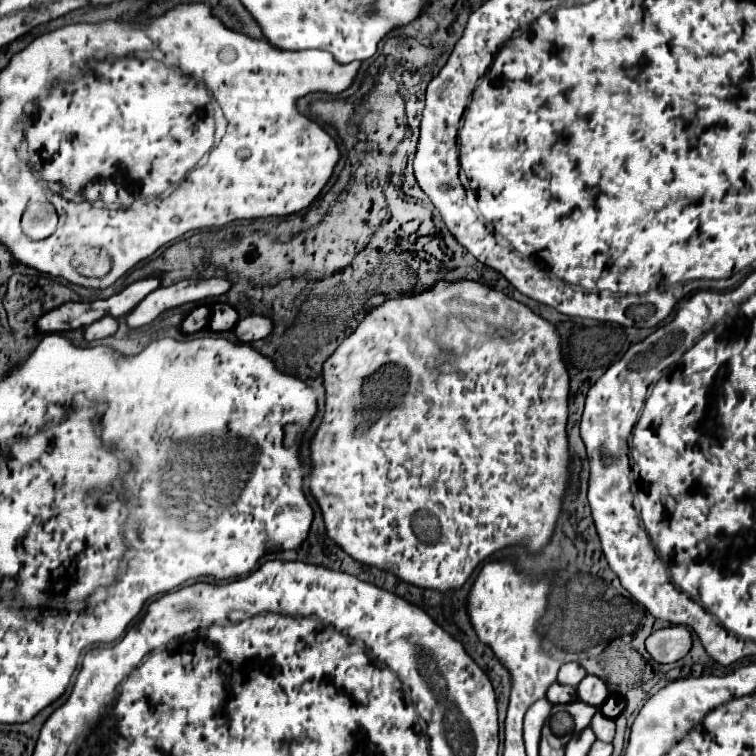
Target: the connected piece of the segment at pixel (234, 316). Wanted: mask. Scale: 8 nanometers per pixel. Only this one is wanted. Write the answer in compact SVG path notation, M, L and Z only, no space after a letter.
M214 303L210 307L208 325L210 325L212 331L228 331L236 325L236 321L238 321L238 313L228 303Z

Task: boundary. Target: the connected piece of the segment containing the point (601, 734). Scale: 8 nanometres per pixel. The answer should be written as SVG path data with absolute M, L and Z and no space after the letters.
M600 711L592 717L592 729L596 733L596 737L600 741L606 741L606 743L612 743L612 737L614 737L614 719L608 719L606 715L602 715Z

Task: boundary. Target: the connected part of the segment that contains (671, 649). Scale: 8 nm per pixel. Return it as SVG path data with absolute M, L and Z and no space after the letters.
M672 625L654 631L646 639L646 651L656 663L674 663L682 659L692 647L690 631L684 625Z

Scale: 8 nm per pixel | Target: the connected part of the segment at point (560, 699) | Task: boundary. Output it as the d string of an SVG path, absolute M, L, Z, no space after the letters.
M554 683L554 685L550 685L550 689L546 693L546 699L550 703L572 703L572 701L578 699L578 695L576 695L576 689L574 687Z

